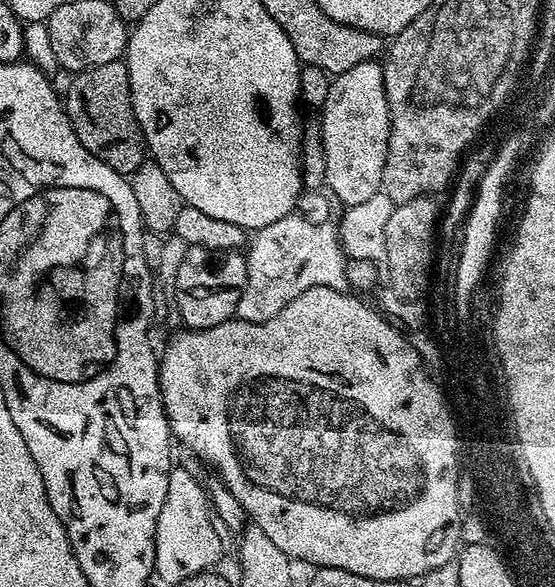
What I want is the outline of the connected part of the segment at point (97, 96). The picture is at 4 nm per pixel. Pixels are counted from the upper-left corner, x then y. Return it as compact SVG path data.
M123 60L102 63L98 67L79 70L76 77L68 85L68 97L63 98L64 111L68 114L70 123L74 127L74 135L102 163L106 163L115 173L131 175L136 168L146 160L146 146L144 144L144 132L134 115L134 103L130 95L130 75L127 64Z

